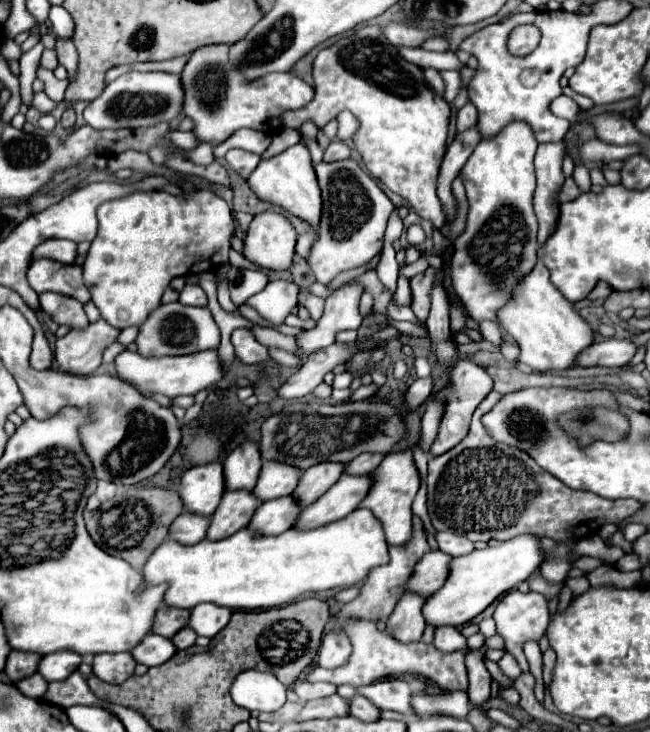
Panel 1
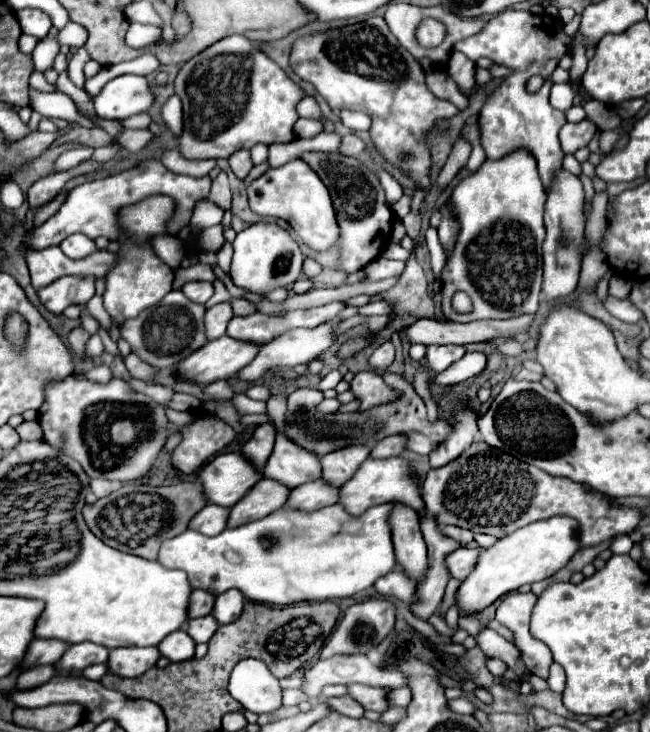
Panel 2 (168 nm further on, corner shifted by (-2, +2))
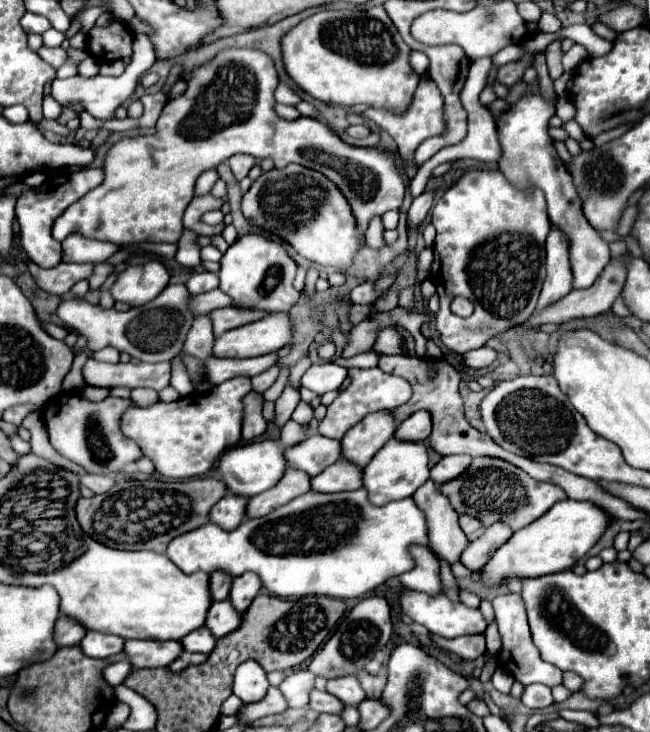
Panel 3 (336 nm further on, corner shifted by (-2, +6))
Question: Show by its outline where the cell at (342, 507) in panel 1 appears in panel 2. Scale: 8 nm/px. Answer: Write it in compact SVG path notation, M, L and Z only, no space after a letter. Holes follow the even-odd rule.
M398 456L398 458L386 458L386 460L378 460L378 458L368 458L358 472L344 484L340 486L340 504L344 504L344 508L354 514L360 516L362 512L366 512L368 508L376 506L376 504L386 504L386 502L400 502L406 504L410 508L414 508L416 512L424 514L424 500L420 494L420 486L418 486L418 476L416 470L412 468L412 464Z

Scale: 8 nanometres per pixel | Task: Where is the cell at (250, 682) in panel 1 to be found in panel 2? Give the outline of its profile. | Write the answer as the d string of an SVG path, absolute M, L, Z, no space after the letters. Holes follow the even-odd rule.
M240 660L232 670L228 690L234 700L256 714L272 712L282 706L278 678L258 660Z

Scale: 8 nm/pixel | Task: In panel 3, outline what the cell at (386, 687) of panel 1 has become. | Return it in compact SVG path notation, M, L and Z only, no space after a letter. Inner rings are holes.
M342 676L342 678L328 680L326 690L334 694L336 698L340 698L346 706L358 706L366 698L366 692L362 690L360 682L354 676Z

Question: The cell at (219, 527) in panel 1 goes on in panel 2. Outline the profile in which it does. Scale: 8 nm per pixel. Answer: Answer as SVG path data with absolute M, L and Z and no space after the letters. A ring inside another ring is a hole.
M270 478L260 480L236 506L232 506L228 528L236 528L272 514L274 510L286 504L290 492L292 490L288 486L276 480L270 480Z

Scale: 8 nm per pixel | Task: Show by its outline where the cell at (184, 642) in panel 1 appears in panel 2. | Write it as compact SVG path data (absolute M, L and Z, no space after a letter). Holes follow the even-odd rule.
M208 614L208 616L204 616L204 618L194 618L194 620L190 620L186 632L188 632L196 642L208 642L218 628L220 628L220 624L216 624L216 620L212 618L212 614Z

